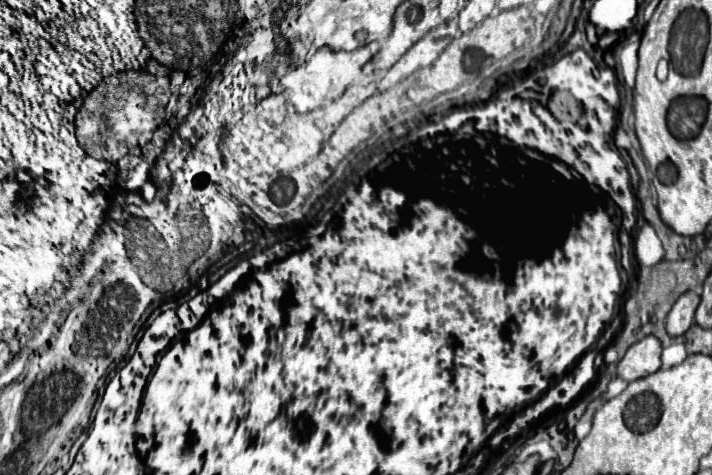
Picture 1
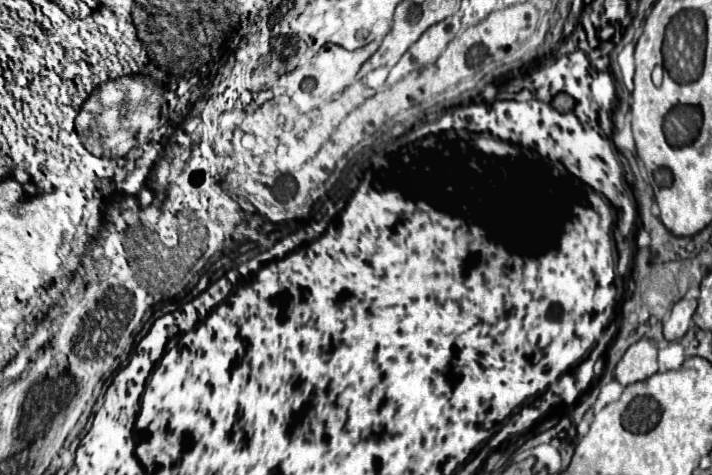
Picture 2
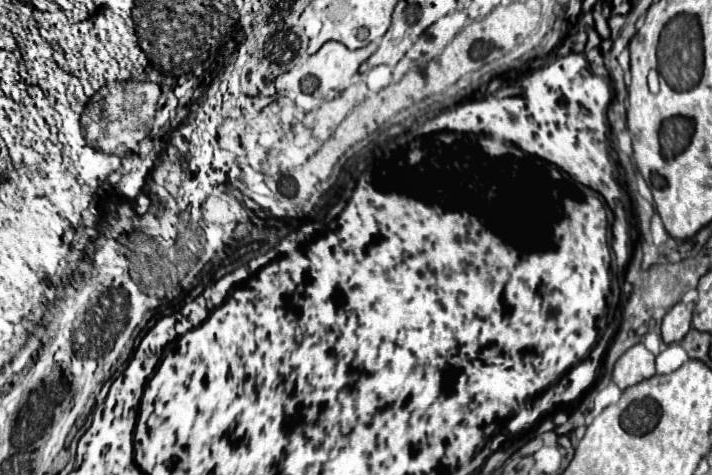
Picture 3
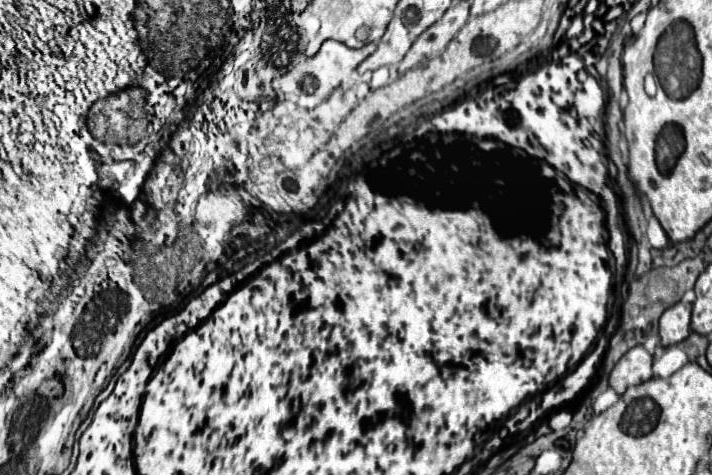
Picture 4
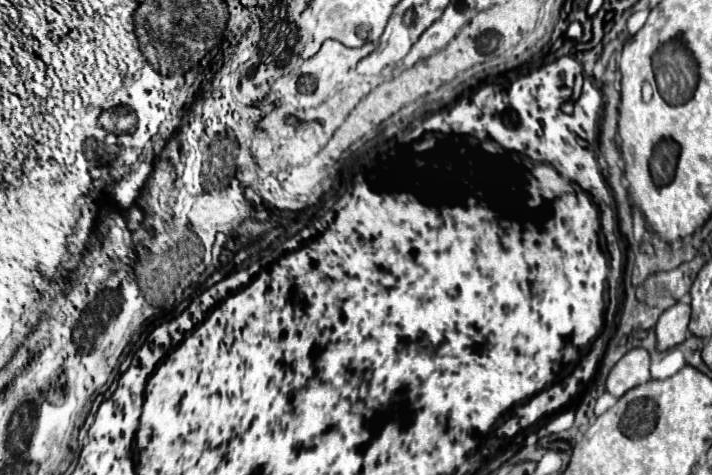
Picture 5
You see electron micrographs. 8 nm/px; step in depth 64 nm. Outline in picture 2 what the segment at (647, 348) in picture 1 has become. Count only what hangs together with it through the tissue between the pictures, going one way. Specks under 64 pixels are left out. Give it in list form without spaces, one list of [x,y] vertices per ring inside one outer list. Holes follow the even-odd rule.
[[[640,340],[632,344],[616,366],[616,380],[622,386],[628,386],[628,384],[650,378],[658,370],[656,356],[658,352],[652,348],[648,340]]]

